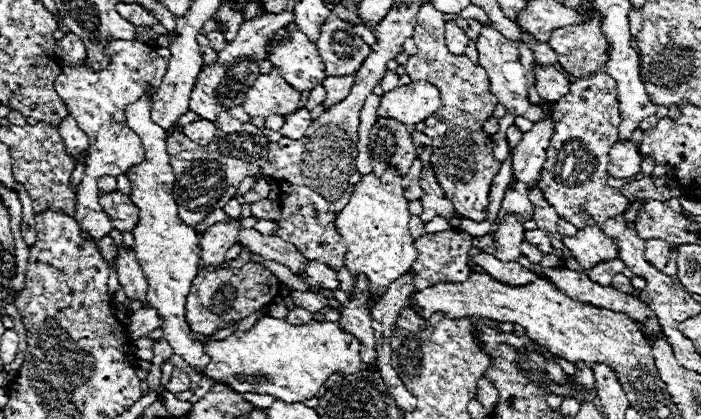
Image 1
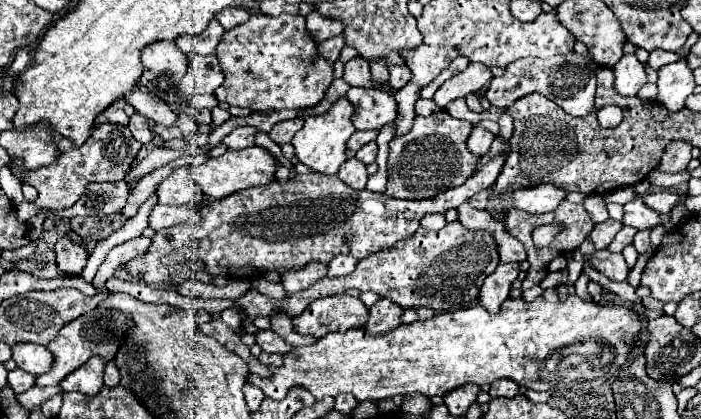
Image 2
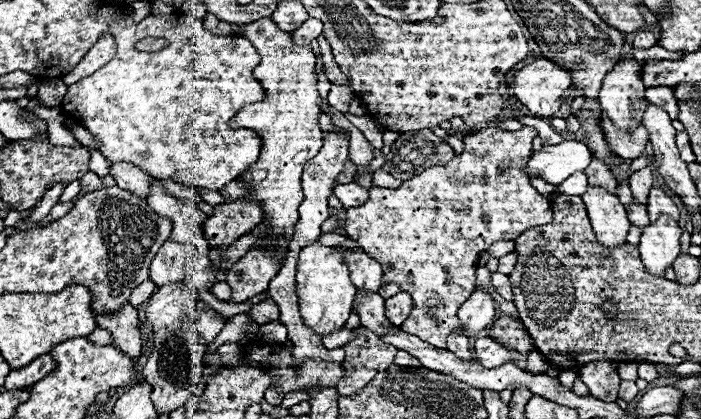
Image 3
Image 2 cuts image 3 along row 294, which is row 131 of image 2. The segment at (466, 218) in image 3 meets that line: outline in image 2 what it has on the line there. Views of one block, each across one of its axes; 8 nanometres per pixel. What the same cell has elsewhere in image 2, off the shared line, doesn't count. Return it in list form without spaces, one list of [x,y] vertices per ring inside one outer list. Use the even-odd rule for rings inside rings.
[[[444,110],[426,118],[416,116],[412,132],[390,142],[386,196],[400,200],[426,200],[464,184],[478,166],[478,156],[466,146],[470,130],[470,122],[456,120]]]

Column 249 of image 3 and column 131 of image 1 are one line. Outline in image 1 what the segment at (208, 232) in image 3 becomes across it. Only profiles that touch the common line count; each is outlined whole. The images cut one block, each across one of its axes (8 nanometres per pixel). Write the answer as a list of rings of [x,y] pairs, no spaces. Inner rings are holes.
[[[110,192],[100,194],[100,204],[104,206],[104,212],[112,218],[112,228],[120,232],[132,232],[140,220],[138,208],[130,202],[126,194]]]

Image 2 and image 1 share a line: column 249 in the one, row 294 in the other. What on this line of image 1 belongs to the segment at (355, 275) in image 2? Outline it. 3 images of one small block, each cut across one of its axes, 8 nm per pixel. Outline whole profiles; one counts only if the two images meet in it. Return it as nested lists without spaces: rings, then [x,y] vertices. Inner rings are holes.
[[[292,290],[292,300],[298,308],[304,308],[308,312],[318,312],[322,310],[324,306],[328,306],[328,300],[322,296],[322,294],[314,294],[314,292],[298,292],[298,290]]]

